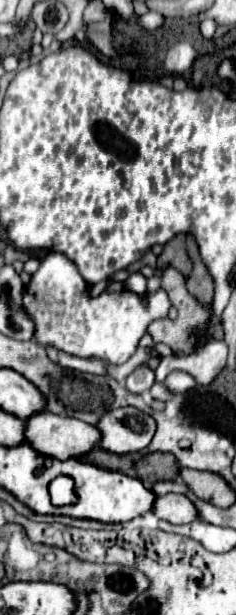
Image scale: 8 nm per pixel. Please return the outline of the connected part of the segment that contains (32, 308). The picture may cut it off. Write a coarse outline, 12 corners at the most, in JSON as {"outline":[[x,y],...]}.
{"outline":[[61,252],[23,288],[33,340],[127,362],[163,288],[101,292]]}

